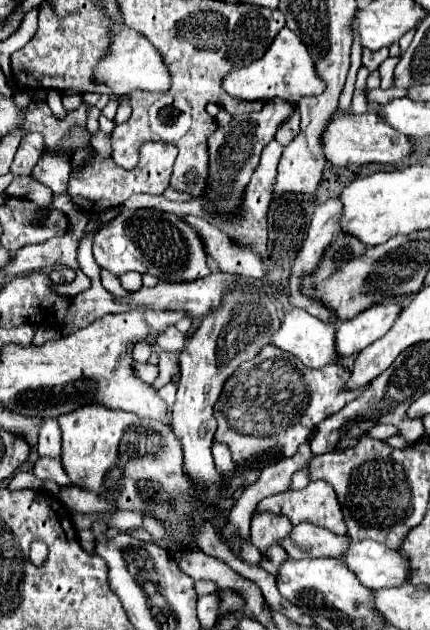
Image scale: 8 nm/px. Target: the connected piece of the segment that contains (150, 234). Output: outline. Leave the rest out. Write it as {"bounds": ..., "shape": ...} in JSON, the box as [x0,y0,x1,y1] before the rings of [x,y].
{"bounds":[93,210,209,282],"shape":[[[123,210],[119,216],[103,224],[95,234],[93,254],[101,268],[107,268],[117,276],[135,270],[179,282],[203,278],[209,274],[207,256],[195,230],[191,230],[177,214],[163,210]]]}

